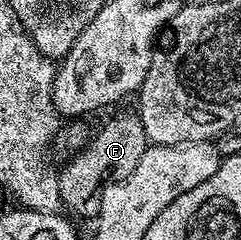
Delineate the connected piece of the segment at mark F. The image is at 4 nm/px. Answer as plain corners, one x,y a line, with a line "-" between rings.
120,113
117,117
112,117
97,133
93,132
89,136
87,145
75,154
76,157
64,170
59,170
58,180
60,183
60,204
69,214
81,213
88,219
95,218
97,211
102,207
102,191
110,183
119,181
120,178
130,175
134,167
138,167
138,159
142,159
144,150
148,148
150,142
144,133
144,128
140,122
139,116
132,115
127,117
126,114

